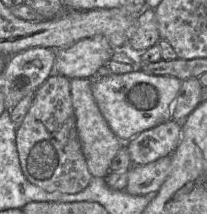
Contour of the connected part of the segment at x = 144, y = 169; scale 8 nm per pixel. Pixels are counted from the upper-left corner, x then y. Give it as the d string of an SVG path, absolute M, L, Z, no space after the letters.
M171 155L146 165L132 165L125 191L133 196L157 193L170 173Z

